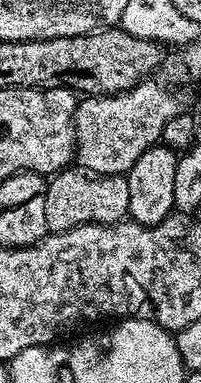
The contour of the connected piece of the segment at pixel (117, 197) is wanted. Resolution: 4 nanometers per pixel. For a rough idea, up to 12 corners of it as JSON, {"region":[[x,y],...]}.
{"region":[[79,167],[47,181],[48,233],[129,214],[126,176]]}

